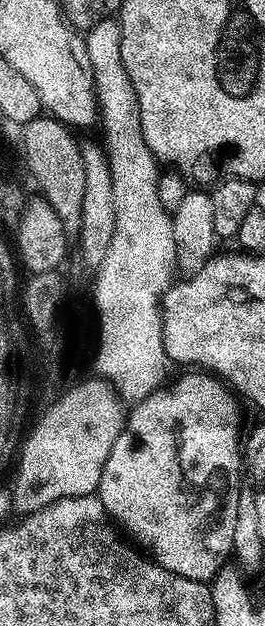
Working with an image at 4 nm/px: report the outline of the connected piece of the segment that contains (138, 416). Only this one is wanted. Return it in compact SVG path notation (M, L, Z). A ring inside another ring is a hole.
M210 372L190 373L194 374L182 374L175 382L167 381L151 392L147 398L141 398L139 402L133 403L131 410L134 411L131 414L129 411L125 415L120 436L116 436L116 444L112 444L112 452L108 452L108 460L104 460L96 497L102 501L111 519L127 535L131 534L129 537L143 551L148 552L149 557L157 566L162 566L168 572L176 572L176 576L184 576L188 580L210 584L213 583L214 577L222 571L222 567L231 561L232 555L235 553L232 532L236 532L236 504L238 503L238 493L242 491L244 485L244 479L242 479L242 472L244 476L244 452L240 447L240 438L238 442L238 408L229 392L226 391L227 383Z

